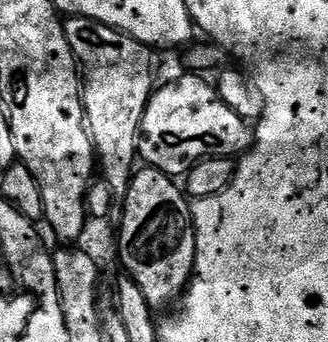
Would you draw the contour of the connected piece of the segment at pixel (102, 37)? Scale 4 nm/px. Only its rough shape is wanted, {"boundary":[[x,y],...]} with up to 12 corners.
{"boundary":[[71,16],[101,179],[125,197],[156,91],[151,49]]}

